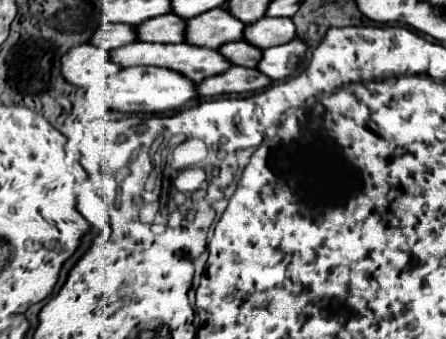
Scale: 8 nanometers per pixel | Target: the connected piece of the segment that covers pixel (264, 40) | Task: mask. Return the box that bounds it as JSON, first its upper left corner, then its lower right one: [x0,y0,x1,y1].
[245,16,295,50]

